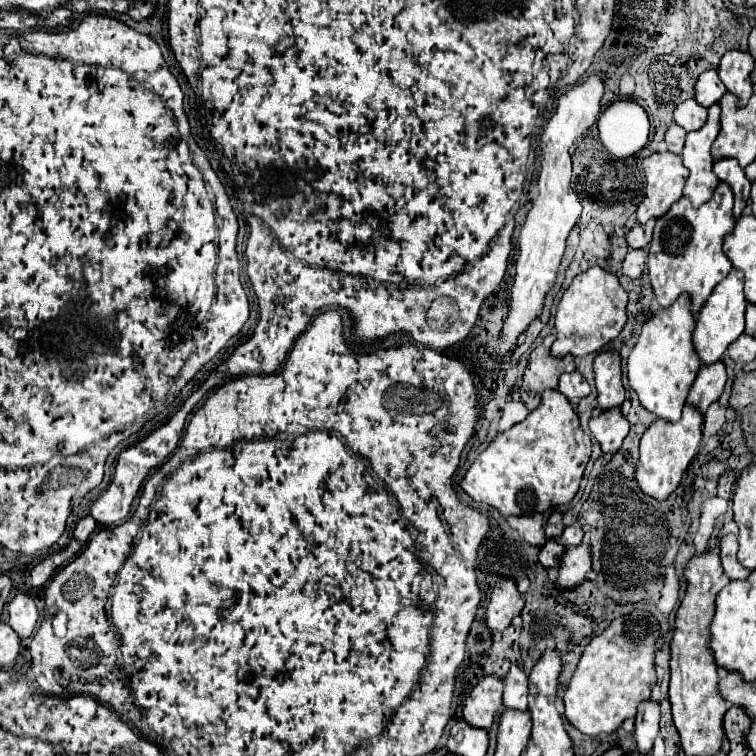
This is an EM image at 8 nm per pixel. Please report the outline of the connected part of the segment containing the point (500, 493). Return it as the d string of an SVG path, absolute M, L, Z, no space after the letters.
M555 389L541 395L541 403L525 421L499 433L491 445L475 459L461 489L479 503L495 507L503 517L545 513L557 505L567 505L575 497L585 465L591 455L591 439L581 429L571 403Z

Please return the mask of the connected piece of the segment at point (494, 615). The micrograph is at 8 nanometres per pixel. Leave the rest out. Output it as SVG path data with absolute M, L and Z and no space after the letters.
M501 579L491 597L489 597L489 605L485 609L485 623L491 631L503 631L505 627L511 625L513 617L517 617L523 609L525 601L521 597L521 593L515 587L513 579Z

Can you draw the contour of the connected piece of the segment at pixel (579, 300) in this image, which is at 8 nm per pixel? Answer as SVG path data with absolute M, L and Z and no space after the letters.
M591 267L583 273L577 273L557 305L555 315L557 339L551 345L551 355L563 357L571 353L573 357L583 357L601 351L603 345L607 345L621 333L627 321L625 307L627 307L627 293L619 285L619 279L615 275L607 273L601 267Z

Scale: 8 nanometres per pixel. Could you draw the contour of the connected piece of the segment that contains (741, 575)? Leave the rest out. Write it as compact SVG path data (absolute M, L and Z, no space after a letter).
M725 535L719 543L721 547L721 563L723 569L727 573L729 579L745 579L749 575L749 571L745 571L741 567L741 563L737 561L737 537L735 535Z

